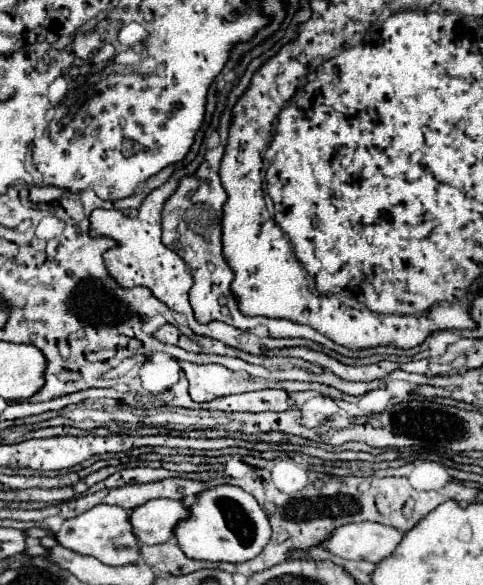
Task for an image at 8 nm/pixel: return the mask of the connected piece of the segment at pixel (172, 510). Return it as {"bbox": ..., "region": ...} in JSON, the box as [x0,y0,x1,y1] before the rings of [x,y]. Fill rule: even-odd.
{"bbox":[130,500,188,544],"region":[[[148,500],[130,512],[134,534],[142,544],[164,544],[172,536],[172,528],[188,516],[188,506],[182,500]]]}

